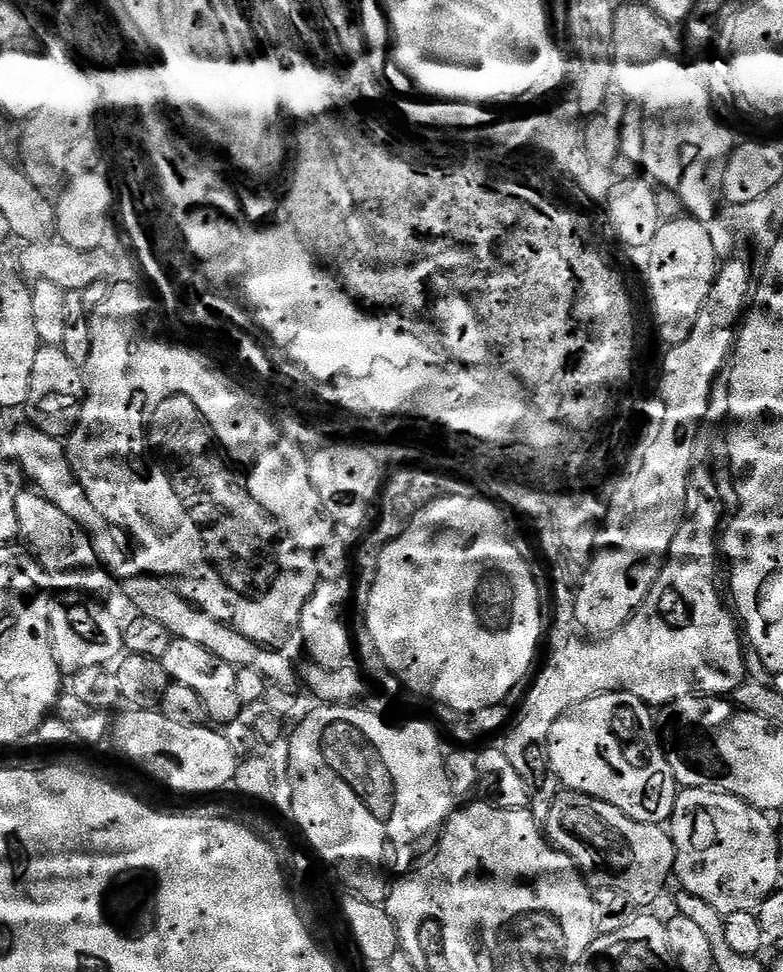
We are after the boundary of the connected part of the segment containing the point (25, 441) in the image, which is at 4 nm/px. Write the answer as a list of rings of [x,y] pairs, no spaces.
[[[27,426],[28,428],[16,428],[13,431],[14,454],[18,454],[18,462],[22,466],[27,483],[35,491],[42,493],[58,510],[62,510],[88,535],[94,546],[94,554],[98,554],[98,562],[111,576],[120,578],[128,576],[132,572],[132,556],[128,553],[130,537],[124,529],[106,522],[98,510],[90,503],[90,498],[82,490],[82,486],[76,480],[74,470],[68,461],[66,444],[61,437],[46,434],[41,428]]]

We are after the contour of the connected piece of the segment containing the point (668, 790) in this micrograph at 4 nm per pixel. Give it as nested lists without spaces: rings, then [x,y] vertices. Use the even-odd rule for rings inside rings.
[[[603,692],[586,702],[578,702],[554,722],[548,735],[552,774],[567,791],[581,792],[618,806],[622,814],[638,822],[663,825],[671,821],[678,785],[670,770],[668,753],[662,743],[658,724],[652,721],[653,709],[629,692]]]

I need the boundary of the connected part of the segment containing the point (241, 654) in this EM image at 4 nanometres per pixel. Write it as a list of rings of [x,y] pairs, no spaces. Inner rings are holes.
[[[151,574],[143,575],[136,576],[124,584],[124,596],[136,607],[135,611],[139,615],[154,618],[154,622],[166,626],[166,630],[170,630],[175,639],[194,642],[205,650],[210,650],[210,654],[222,658],[222,662],[230,662],[230,666],[236,669],[256,670],[264,676],[268,684],[277,684],[278,687],[289,690],[295,689],[295,684],[298,684],[298,668],[297,665],[292,665],[290,657],[283,656],[283,651],[255,644],[253,640],[246,638],[246,634],[238,634],[238,630],[234,630],[230,625],[210,618],[210,614],[193,606],[167,579]]]

